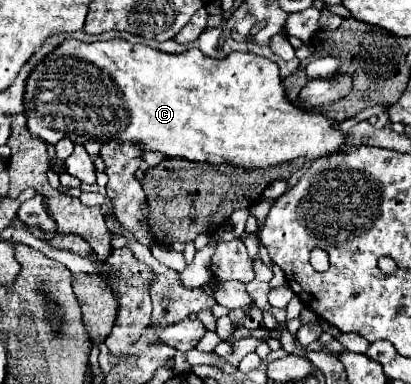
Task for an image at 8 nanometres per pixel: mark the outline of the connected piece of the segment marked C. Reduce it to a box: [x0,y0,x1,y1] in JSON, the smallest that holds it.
[24,39,350,169]

